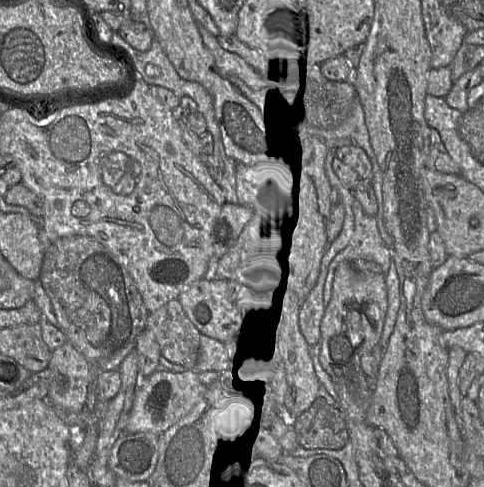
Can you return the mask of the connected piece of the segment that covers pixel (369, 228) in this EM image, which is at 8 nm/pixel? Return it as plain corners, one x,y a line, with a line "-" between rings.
354,201
352,209
354,233
349,244
333,258
327,268
323,287
324,306
330,302
334,272
341,262
371,260
378,263
383,269
383,274
386,274
392,261
392,250
386,246
379,233
376,217
367,215
358,201

